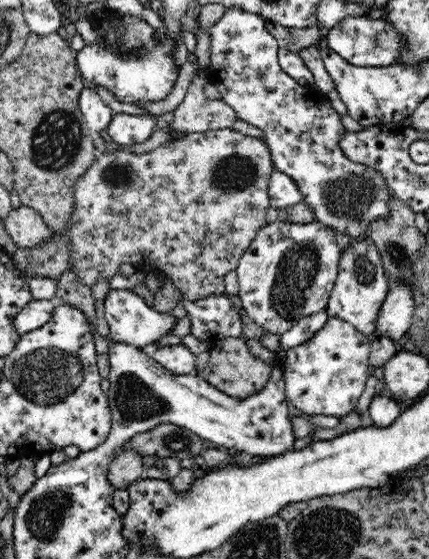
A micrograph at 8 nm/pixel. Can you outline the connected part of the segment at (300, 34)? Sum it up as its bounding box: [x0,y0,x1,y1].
[265,21,320,52]

